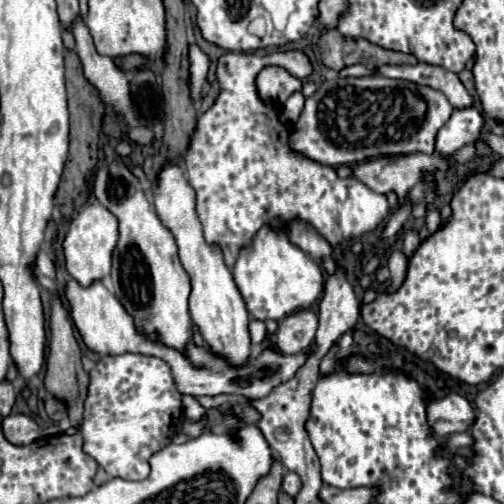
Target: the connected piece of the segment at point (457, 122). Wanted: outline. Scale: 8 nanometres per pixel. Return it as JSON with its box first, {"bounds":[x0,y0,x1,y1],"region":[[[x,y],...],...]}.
{"bounds":[436,106,484,154],"region":[[[470,106],[466,110],[456,108],[436,136],[436,152],[452,154],[466,144],[474,144],[480,138],[482,126],[484,118],[476,106]]]}

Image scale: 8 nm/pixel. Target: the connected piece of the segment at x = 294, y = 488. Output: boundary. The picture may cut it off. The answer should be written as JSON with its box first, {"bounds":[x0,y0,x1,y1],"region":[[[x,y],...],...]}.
{"bounds":[282,472,302,496],"region":[[[286,472],[284,480],[282,480],[282,490],[284,490],[288,496],[296,496],[296,494],[300,492],[300,486],[302,486],[300,476],[294,474],[294,472]]]}

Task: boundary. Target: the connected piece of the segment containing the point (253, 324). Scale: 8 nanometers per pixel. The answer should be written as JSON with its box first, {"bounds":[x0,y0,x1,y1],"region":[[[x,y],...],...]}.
{"bounds":[248,318,266,344],"region":[[[254,318],[250,320],[248,330],[250,330],[250,340],[252,340],[252,344],[260,344],[260,342],[264,340],[264,336],[266,336],[266,326],[264,326],[262,322],[254,320]]]}

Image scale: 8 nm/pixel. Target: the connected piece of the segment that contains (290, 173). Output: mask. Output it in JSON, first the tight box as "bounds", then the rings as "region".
{"bounds":[182,50,388,268],"region":[[[300,50],[274,52],[264,58],[256,54],[226,52],[224,56],[220,56],[216,68],[220,96],[210,110],[198,116],[190,146],[186,148],[186,154],[182,158],[188,182],[196,190],[196,212],[202,222],[206,242],[218,244],[222,248],[224,262],[228,268],[234,266],[240,248],[250,246],[254,234],[262,228],[262,224],[284,228],[286,222],[302,218],[304,222],[310,222],[318,230],[318,234],[322,234],[322,238],[336,246],[344,240],[352,240],[360,234],[376,230],[378,224],[388,216],[388,200],[384,194],[376,194],[356,178],[338,178],[332,166],[322,166],[290,150],[290,130],[278,120],[278,110],[270,104],[264,104],[256,94],[254,78],[268,64],[282,66],[296,78],[306,78],[312,72],[306,54]]]}

